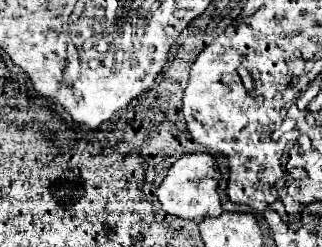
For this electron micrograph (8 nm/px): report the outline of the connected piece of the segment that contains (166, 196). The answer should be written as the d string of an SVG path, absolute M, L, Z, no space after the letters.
M186 153L170 167L166 179L156 191L156 197L168 215L176 215L182 219L218 217L222 213L220 197L216 193L218 181L220 181L220 173L210 153Z

